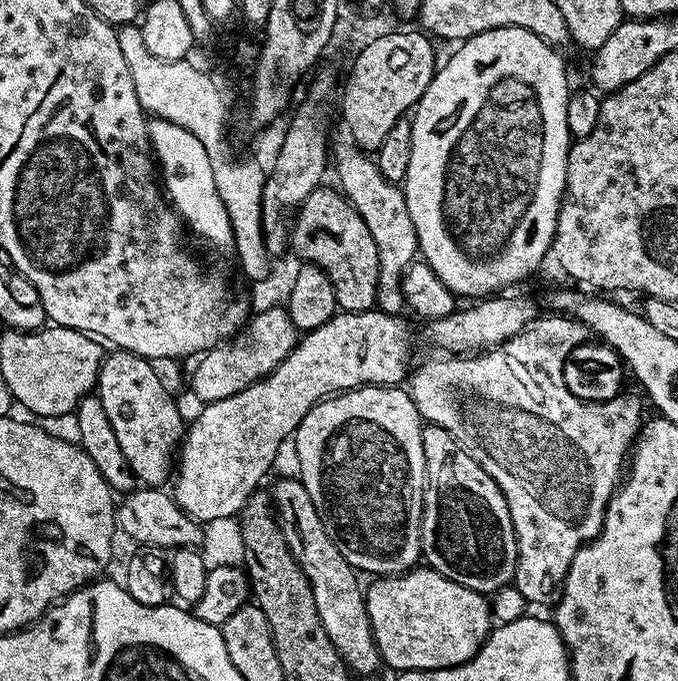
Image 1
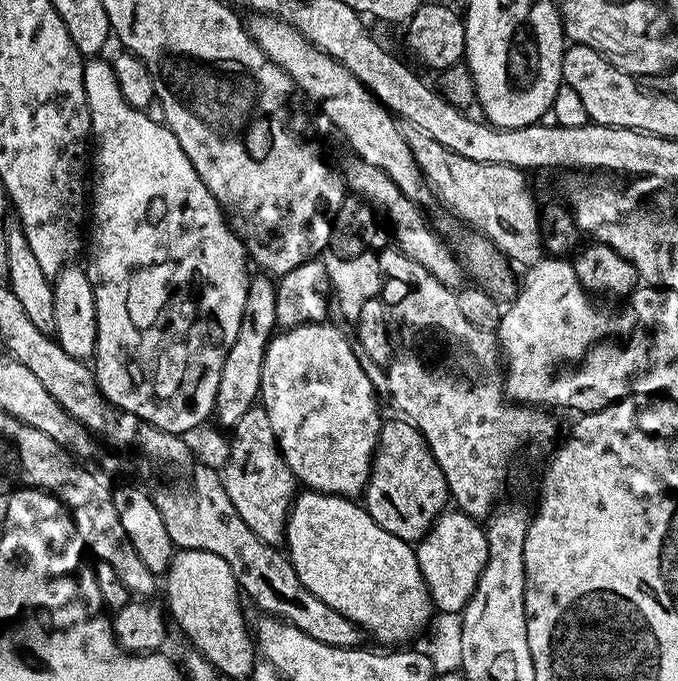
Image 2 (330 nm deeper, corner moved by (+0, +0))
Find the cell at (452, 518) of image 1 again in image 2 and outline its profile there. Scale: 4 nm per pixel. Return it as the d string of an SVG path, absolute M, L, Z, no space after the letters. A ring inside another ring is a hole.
M385 419L380 425L372 473L362 493L362 504L382 530L409 542L419 542L449 507L448 483L420 431L411 420L399 419Z

